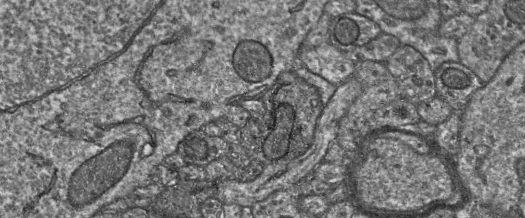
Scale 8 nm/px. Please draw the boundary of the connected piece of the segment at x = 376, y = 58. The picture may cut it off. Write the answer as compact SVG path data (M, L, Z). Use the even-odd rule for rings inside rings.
M381 32L378 37L367 44L343 53L354 64L363 61L382 62L386 64L388 58L400 45L400 41L395 36Z

